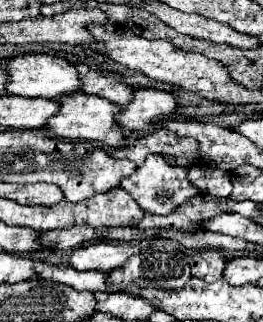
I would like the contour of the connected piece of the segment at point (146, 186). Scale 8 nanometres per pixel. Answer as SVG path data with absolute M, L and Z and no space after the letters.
M147 155L147 159L135 169L135 173L125 177L119 185L137 201L137 205L143 211L159 213L159 215L175 211L181 203L189 201L193 195L199 193L199 189L195 189L187 181L187 169L185 167L171 167L171 165L167 165L167 161L161 155Z

